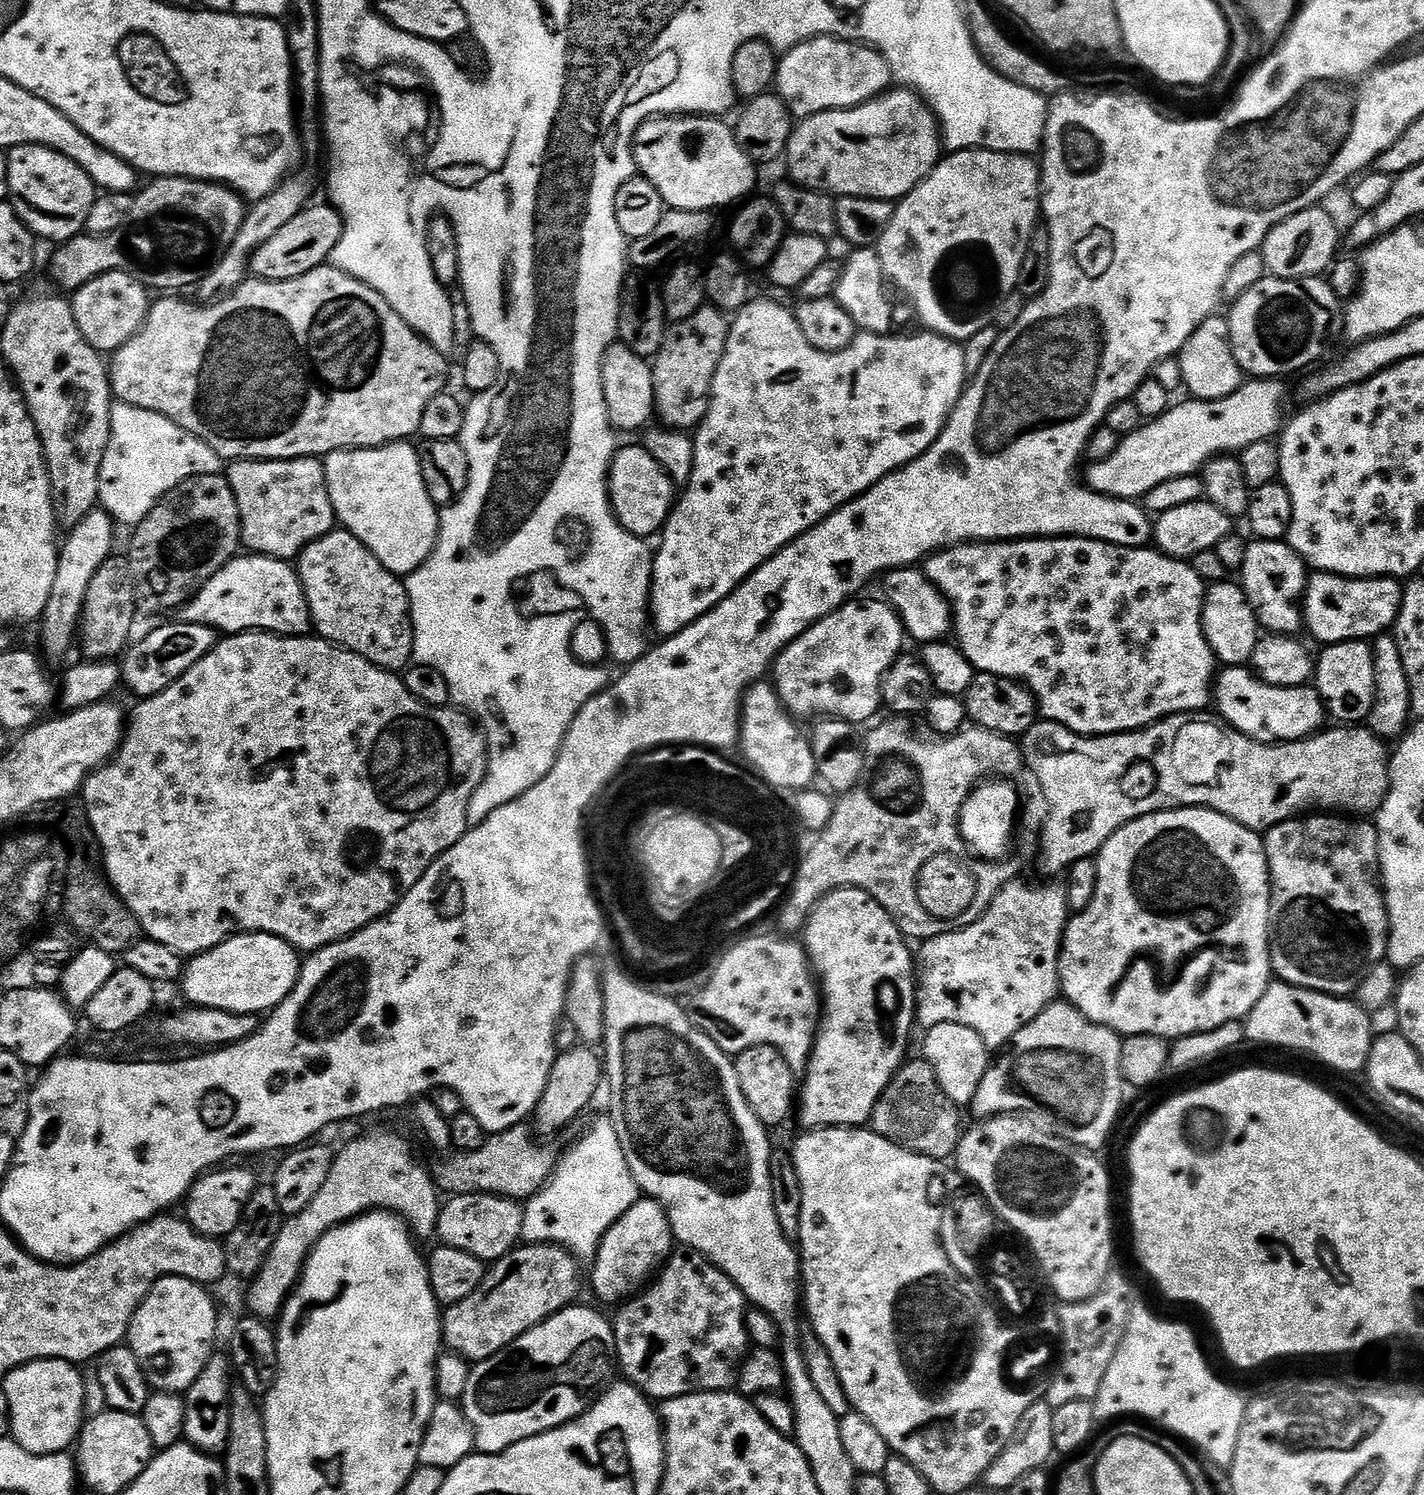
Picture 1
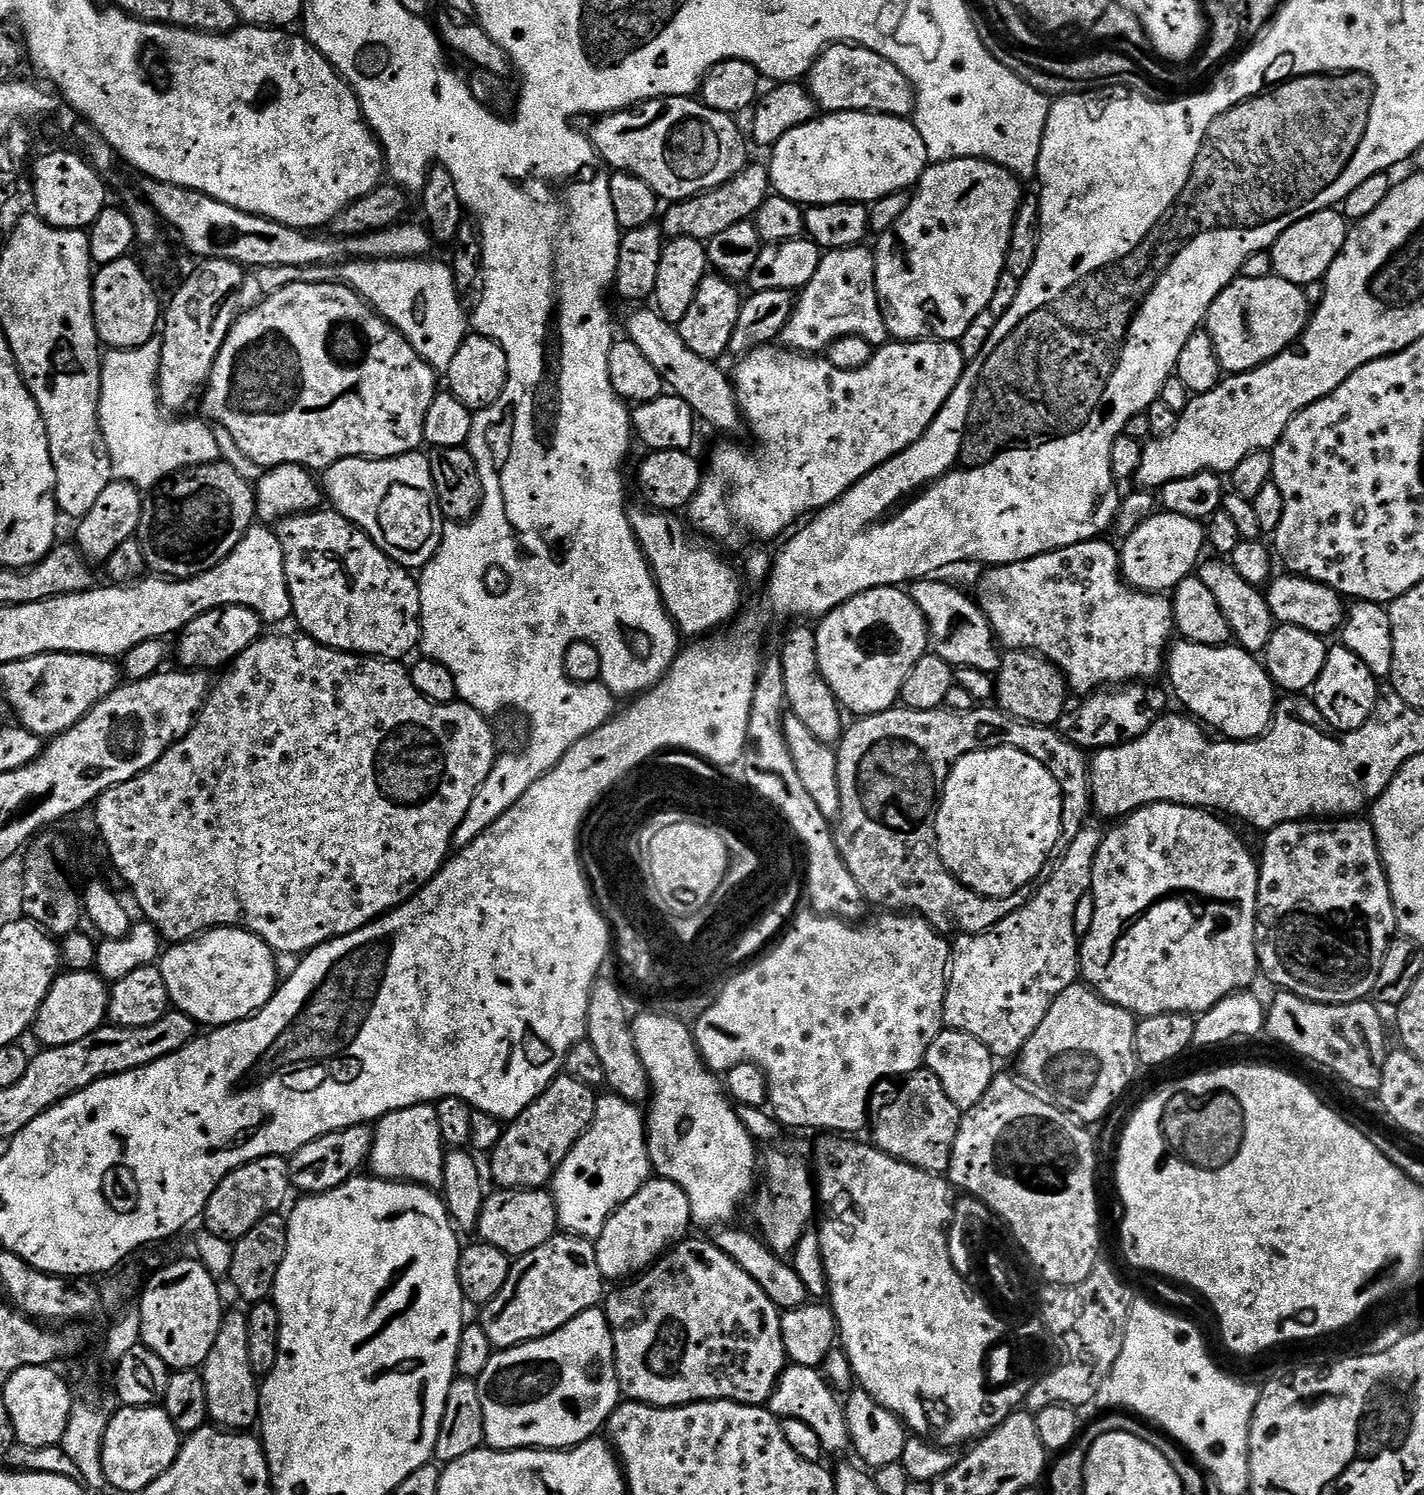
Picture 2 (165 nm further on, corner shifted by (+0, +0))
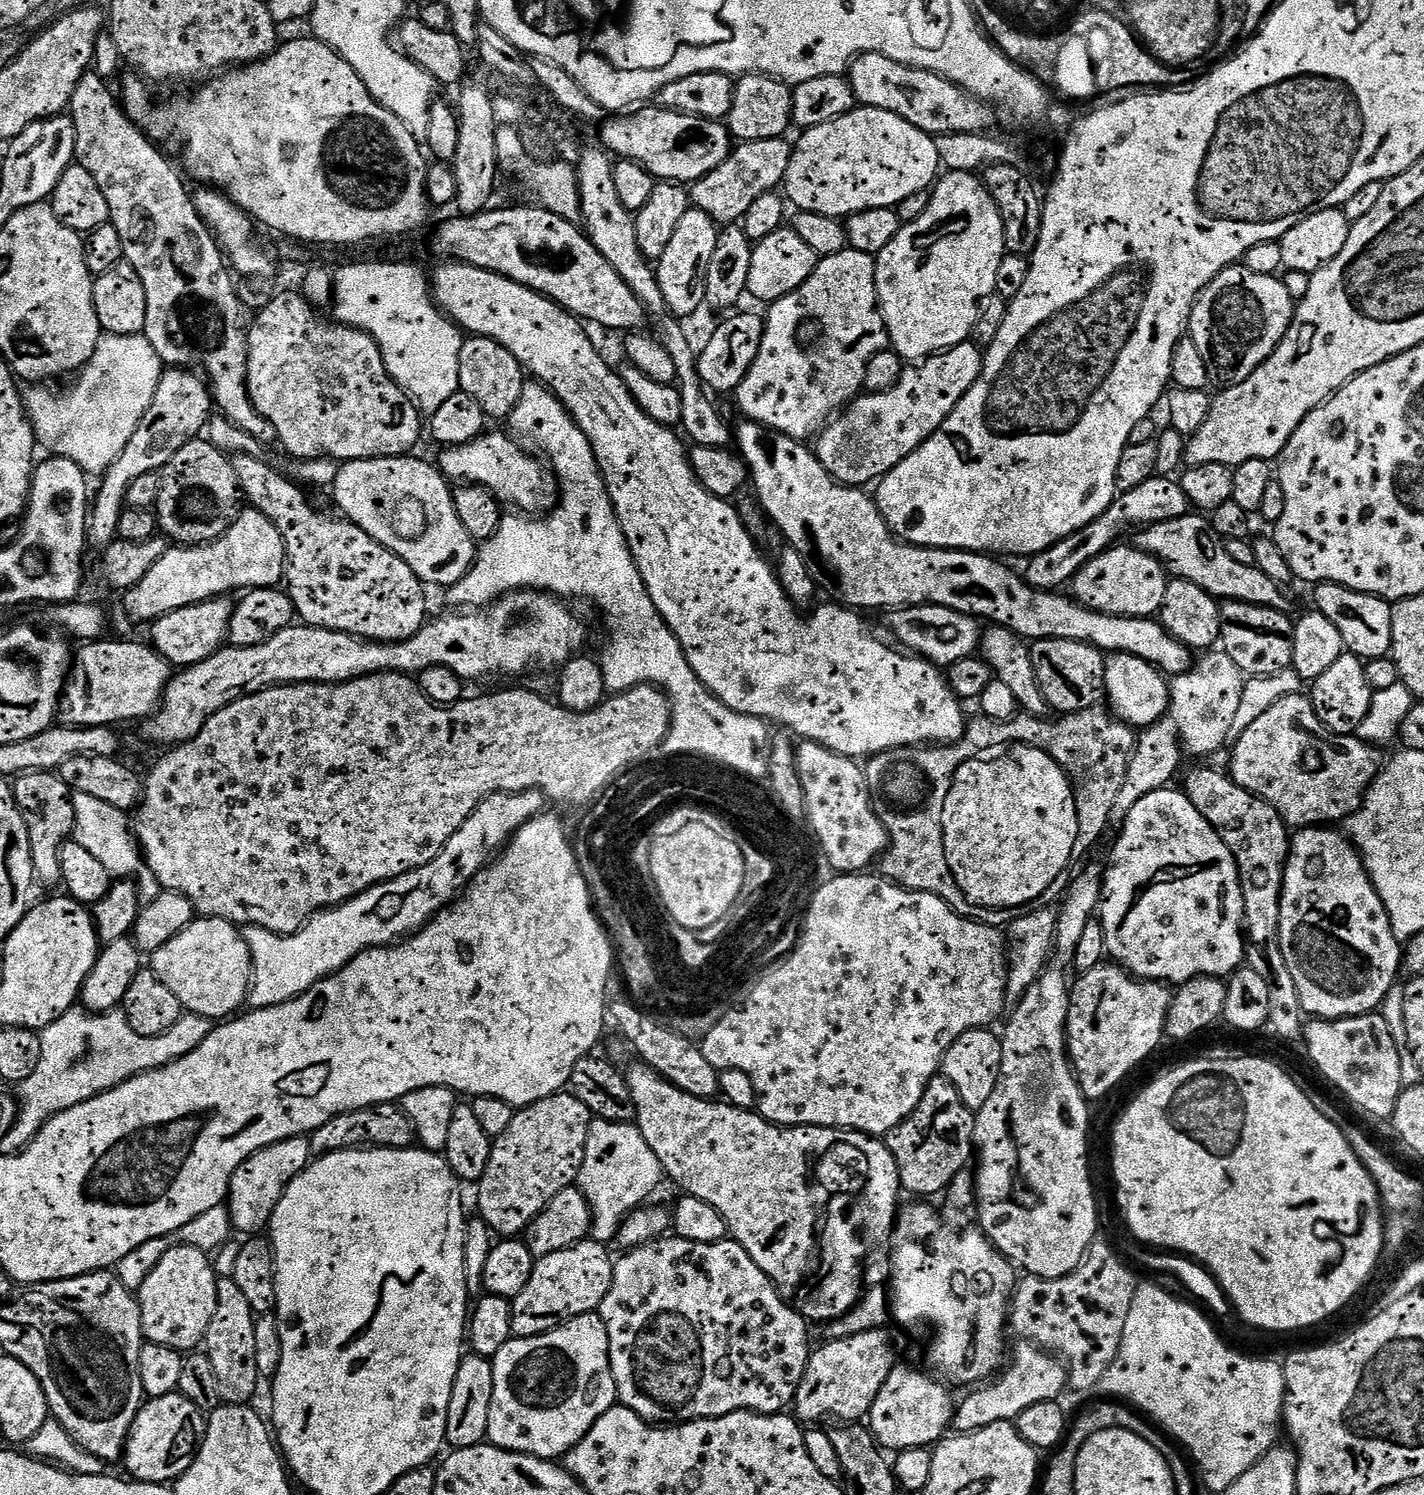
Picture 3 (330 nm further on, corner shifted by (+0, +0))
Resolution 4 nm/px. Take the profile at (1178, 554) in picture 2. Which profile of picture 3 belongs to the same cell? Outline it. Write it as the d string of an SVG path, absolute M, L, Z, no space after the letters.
M1113 546L1091 560L1072 581L1071 591L1075 599L1095 612L1105 612L1111 616L1155 617L1162 606L1162 598L1166 598L1170 573L1149 552L1135 546L1120 547Z

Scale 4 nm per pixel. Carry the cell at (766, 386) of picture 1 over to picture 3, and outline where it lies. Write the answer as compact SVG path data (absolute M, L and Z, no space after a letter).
M965 342L905 367L894 382L894 386L881 392L861 394L844 408L815 437L816 456L840 484L859 488L868 486L868 483L871 485L873 482L879 482L890 470L894 470L894 466L898 466L898 462L910 458L910 454L914 454L914 450L918 450L918 446L922 446L922 442L926 442L930 434L934 434L934 430L938 430L938 426L946 422L954 406L958 406L960 399L966 394L966 390L974 386L983 365L984 352L975 344Z

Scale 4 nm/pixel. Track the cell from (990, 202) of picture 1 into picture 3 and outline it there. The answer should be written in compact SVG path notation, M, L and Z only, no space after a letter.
M945 171L937 179L931 193L930 206L926 206L922 215L919 218L914 218L914 222L901 226L894 242L890 242L890 246L886 246L886 250L882 250L875 256L876 293L880 299L880 312L884 315L884 324L888 328L891 347L905 362L919 362L936 355L938 352L944 352L948 348L963 344L971 337L972 327L976 325L976 319L980 313L980 301L995 293L994 278L998 275L998 262L1002 262L1002 258L1006 255L1004 251L1004 227L1002 226L1000 211L994 202L994 198L990 198L983 179L979 175L971 172Z

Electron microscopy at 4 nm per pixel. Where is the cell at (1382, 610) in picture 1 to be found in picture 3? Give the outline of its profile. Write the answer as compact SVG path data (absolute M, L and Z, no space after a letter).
M1189 514L1170 522L1150 524L1147 528L1139 529L1135 536L1135 547L1155 556L1173 577L1194 582L1194 586L1202 586L1202 590L1216 597L1217 601L1237 600L1263 608L1287 609L1288 596L1284 593L1287 591L1266 578L1266 574L1262 574L1255 564L1242 566L1242 562L1230 558L1227 543L1220 539L1211 519L1203 515Z

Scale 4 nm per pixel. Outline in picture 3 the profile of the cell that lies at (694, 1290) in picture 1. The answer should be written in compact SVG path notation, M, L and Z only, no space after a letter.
M673 1235L672 1240L661 1238L643 1244L623 1253L621 1260L615 1261L612 1270L612 1281L606 1298L600 1303L598 1315L604 1319L608 1345L610 1346L610 1366L612 1377L616 1383L616 1395L623 1407L634 1410L649 1424L657 1426L675 1426L687 1424L690 1420L709 1420L715 1416L725 1416L735 1412L766 1412L780 1414L784 1408L796 1399L796 1391L806 1374L810 1347L808 1348L809 1321L805 1320L791 1303L782 1295L779 1288L764 1271L742 1250L742 1246L729 1238L718 1242L690 1242L682 1237Z

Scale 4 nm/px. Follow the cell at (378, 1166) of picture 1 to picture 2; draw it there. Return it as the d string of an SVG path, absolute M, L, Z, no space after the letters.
M415 1104L375 1121L372 1153L366 1164L371 1175L379 1179L403 1180L406 1184L421 1184L423 1188L440 1190L444 1187L442 1170L445 1151L446 1145L442 1130L438 1130L435 1107L432 1104Z

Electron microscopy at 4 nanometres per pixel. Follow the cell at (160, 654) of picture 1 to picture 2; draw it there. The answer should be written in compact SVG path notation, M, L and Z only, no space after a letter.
M227 604L225 608L210 610L187 624L175 641L174 656L180 659L179 667L184 670L220 670L254 646L265 632L266 625L254 610Z

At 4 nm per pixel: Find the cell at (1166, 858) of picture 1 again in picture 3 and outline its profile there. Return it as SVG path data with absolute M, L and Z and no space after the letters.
M1169 786L1146 794L1142 802L1134 805L1134 810L1124 819L1124 823L1119 825L1120 837L1116 840L1116 845L1112 848L1112 853L1108 856L1108 868L1103 869L1102 879L1104 881L1104 895L1100 901L1098 909L1098 919L1102 930L1106 934L1106 953L1115 963L1119 964L1125 972L1133 975L1138 980L1150 980L1165 986L1179 986L1191 980L1201 980L1204 976L1213 978L1228 978L1237 968L1241 967L1246 960L1246 929L1244 926L1244 899L1242 898L1242 886L1240 885L1240 875L1238 866L1234 862L1234 854L1218 838L1214 826L1194 810L1194 802L1185 796L1183 791Z

